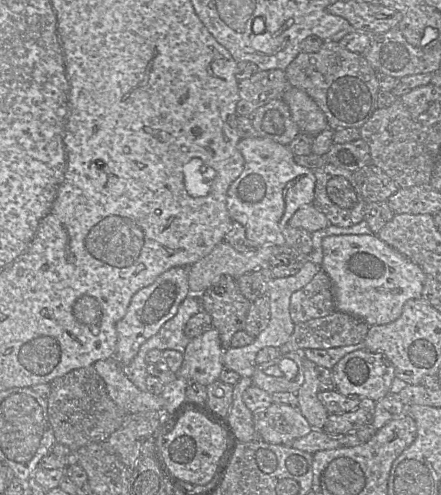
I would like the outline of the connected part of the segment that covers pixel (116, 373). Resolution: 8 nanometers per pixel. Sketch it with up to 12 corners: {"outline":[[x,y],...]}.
{"outline":[[114,358],[93,366],[127,414],[163,412],[162,396],[140,390]]}

